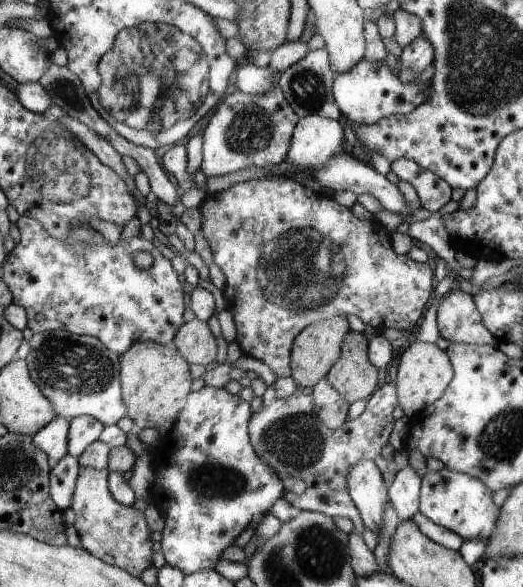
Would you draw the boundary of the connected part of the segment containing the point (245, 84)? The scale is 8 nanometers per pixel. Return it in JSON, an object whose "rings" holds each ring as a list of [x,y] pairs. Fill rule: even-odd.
{"rings":[[[247,56],[235,68],[235,75],[237,75],[237,87],[241,91],[262,94],[274,88],[272,71],[269,67],[259,67],[247,60]]]}

